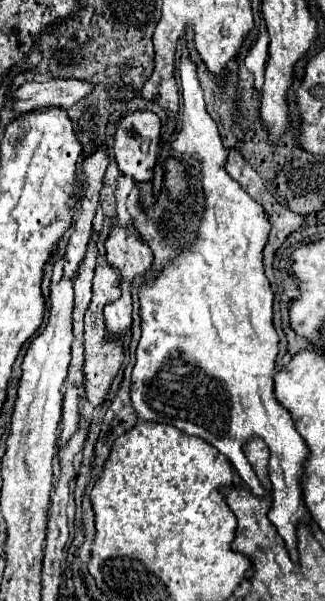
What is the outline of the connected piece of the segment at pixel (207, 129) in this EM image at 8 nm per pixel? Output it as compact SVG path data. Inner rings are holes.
M183 41L183 55L181 55L181 63L179 63L179 75L181 75L181 121L179 121L179 131L177 131L177 139L171 143L171 149L173 151L179 151L179 153L185 153L193 159L199 161L201 165L201 185L203 185L203 195L205 195L205 211L203 211L203 217L201 217L201 223L197 227L197 237L193 239L193 243L189 243L185 249L181 249L169 263L163 265L163 269L159 271L159 275L151 277L151 279L143 279L141 285L139 285L139 303L141 303L141 341L137 345L137 363L133 367L133 375L131 375L131 389L129 389L129 397L131 397L131 403L133 403L133 411L137 415L137 419L143 419L143 421L153 421L153 423L165 423L165 425L173 425L177 427L179 431L185 431L187 435L195 435L195 437L201 437L205 439L207 443L211 443L213 447L217 447L219 453L223 453L229 463L235 467L235 471L241 475L241 479L249 485L249 489L255 493L255 495L267 495L267 491L261 487L255 471L251 469L251 465L247 463L247 459L243 457L243 443L249 441L251 437L261 437L269 451L271 451L271 457L269 457L269 481L273 485L271 489L271 509L269 509L269 519L271 523L277 527L279 535L283 537L285 541L285 547L291 555L291 559L297 559L297 537L295 537L295 531L297 531L297 523L305 523L305 503L303 503L303 497L301 497L301 485L299 485L299 477L301 477L301 471L303 471L303 461L307 459L307 445L303 445L303 437L297 433L295 425L293 425L293 419L291 419L291 413L287 413L287 409L283 409L275 395L273 395L273 371L275 371L275 357L277 357L277 333L275 333L275 327L273 327L273 291L271 291L271 285L263 273L263 247L267 243L267 237L269 237L269 231L271 231L271 225L267 221L267 215L263 211L263 207L253 201L237 181L233 181L229 177L229 173L225 171L225 163L227 163L227 149L223 147L221 143L221 137L219 137L219 131L217 131L217 125L215 121L209 117L209 113L205 111L205 101L203 101L203 91L201 91L201 85L199 85L199 79L197 79L197 67L195 63L189 59L189 53L187 53L187 45Z

